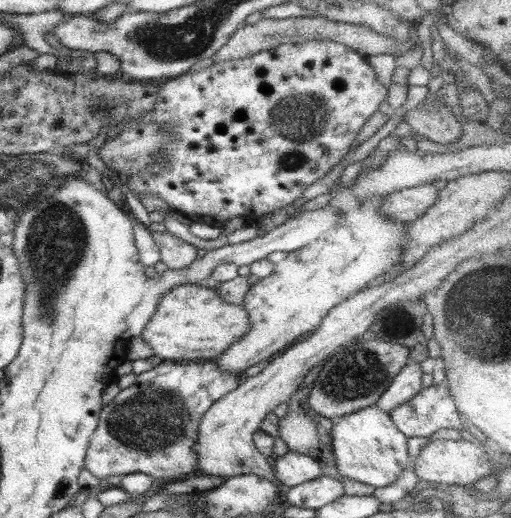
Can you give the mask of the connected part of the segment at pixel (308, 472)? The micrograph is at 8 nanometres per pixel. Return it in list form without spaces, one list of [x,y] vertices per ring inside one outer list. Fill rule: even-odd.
[[[289,450],[275,462],[275,478],[284,487],[295,487],[323,476],[322,466],[310,456]]]

